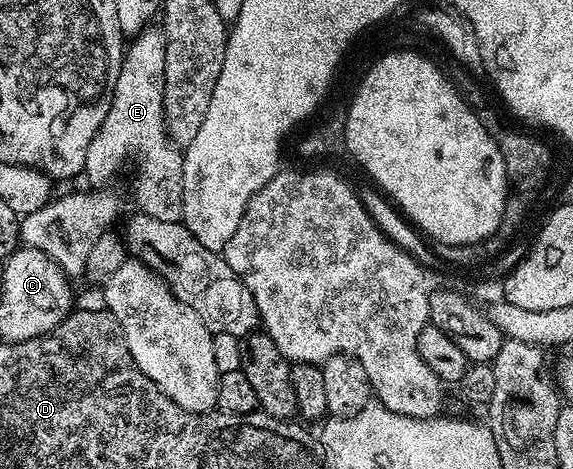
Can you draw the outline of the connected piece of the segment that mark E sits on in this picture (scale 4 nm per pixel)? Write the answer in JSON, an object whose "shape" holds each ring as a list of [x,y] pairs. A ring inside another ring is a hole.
{"shape":[[[147,29],[129,40],[120,65],[120,73],[116,77],[116,89],[112,93],[112,105],[108,105],[108,117],[104,117],[104,125],[92,137],[92,145],[88,145],[88,157],[84,157],[82,170],[86,171],[94,189],[102,189],[114,179],[114,174],[129,159],[138,159],[138,172],[134,175],[134,199],[138,202],[137,210],[144,215],[160,217],[160,221],[179,222],[182,218],[182,194],[184,193],[184,169],[182,168],[183,152],[170,140],[166,131],[164,117],[164,49],[166,38],[161,30]]]}

